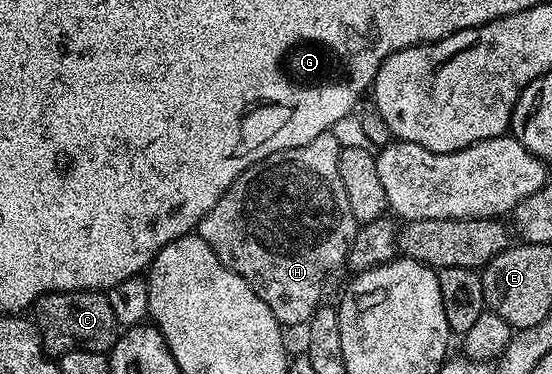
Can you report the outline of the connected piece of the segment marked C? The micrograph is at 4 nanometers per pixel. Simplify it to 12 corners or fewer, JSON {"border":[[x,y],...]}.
{"border":[[106,293],[42,294],[44,350],[110,355],[121,333]]}

